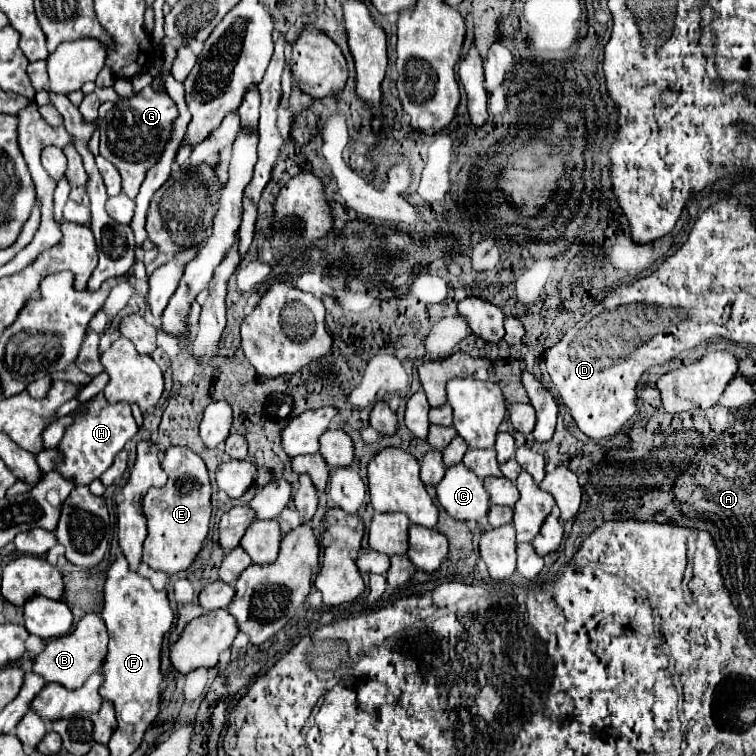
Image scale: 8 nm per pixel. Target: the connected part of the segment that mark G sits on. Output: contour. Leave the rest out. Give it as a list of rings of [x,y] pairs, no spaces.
[[[150,85],[144,87],[140,93],[136,93],[130,99],[120,99],[114,109],[106,113],[104,119],[100,119],[98,131],[100,131],[100,155],[106,157],[122,175],[122,191],[134,199],[138,195],[138,189],[144,181],[144,173],[148,167],[152,167],[172,129],[172,121],[178,115],[178,109],[168,93],[158,93]]]

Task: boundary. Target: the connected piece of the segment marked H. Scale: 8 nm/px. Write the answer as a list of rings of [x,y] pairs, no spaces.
[[[102,393],[96,395],[92,399],[92,403],[88,405],[86,413],[76,417],[74,425],[66,429],[66,435],[58,445],[64,453],[64,461],[58,467],[58,471],[64,477],[74,475],[76,485],[90,485],[94,479],[98,479],[112,465],[114,457],[124,449],[126,441],[136,435],[136,431],[138,431],[138,427],[136,427],[136,421],[134,421],[132,413],[130,413],[128,403],[110,405],[102,397]]]

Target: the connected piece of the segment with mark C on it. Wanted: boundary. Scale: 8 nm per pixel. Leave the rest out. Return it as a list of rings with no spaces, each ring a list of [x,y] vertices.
[[[462,463],[448,467],[442,483],[436,485],[438,501],[458,521],[480,521],[488,515],[490,497],[472,471]]]

